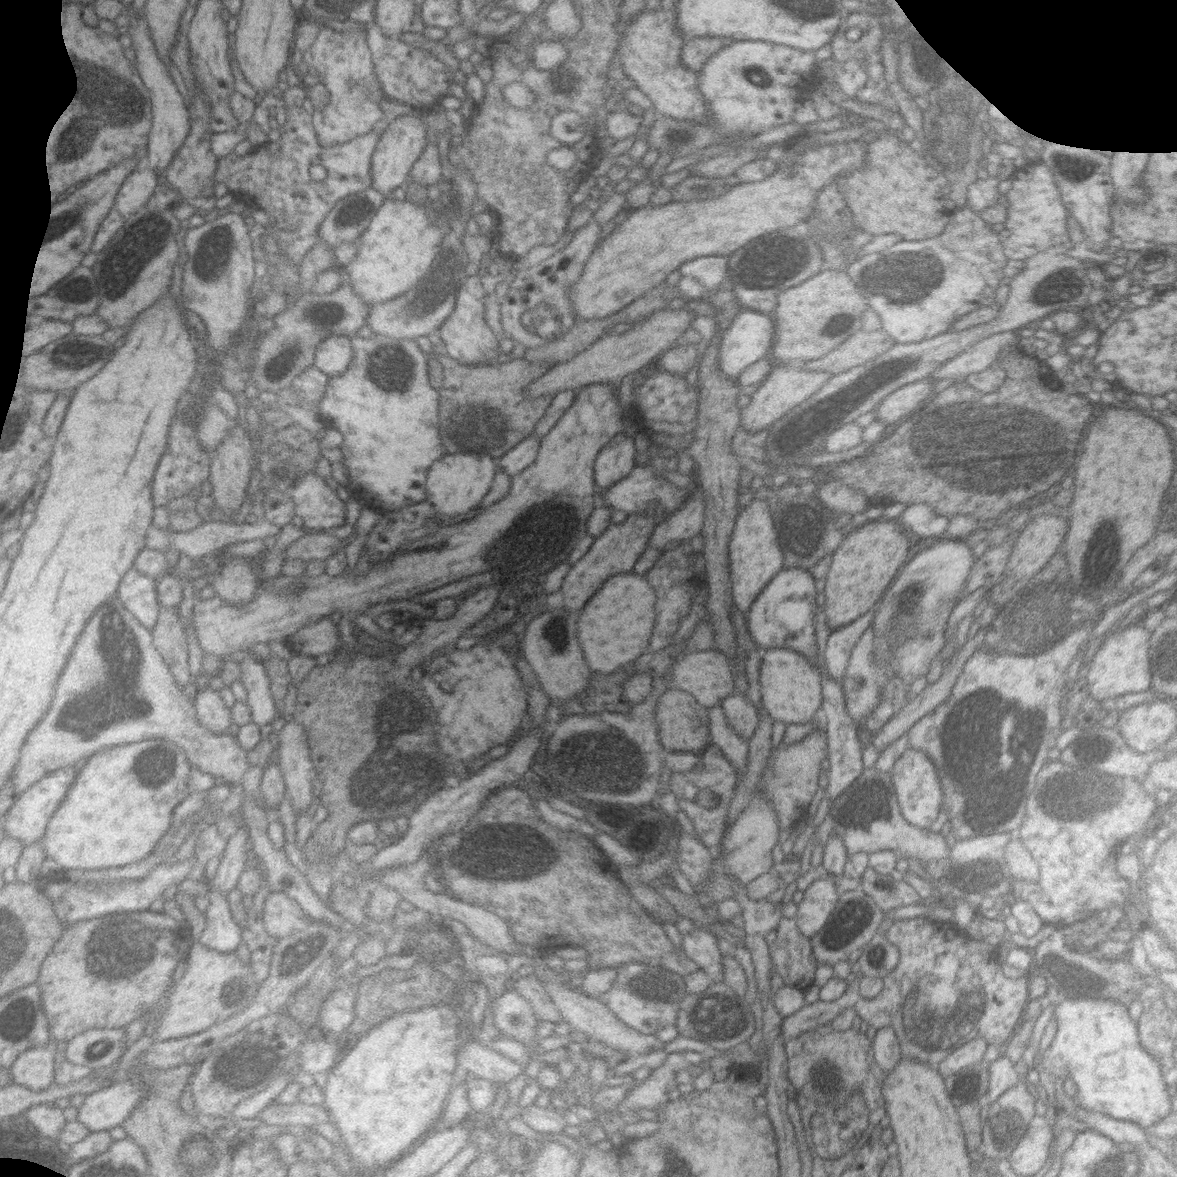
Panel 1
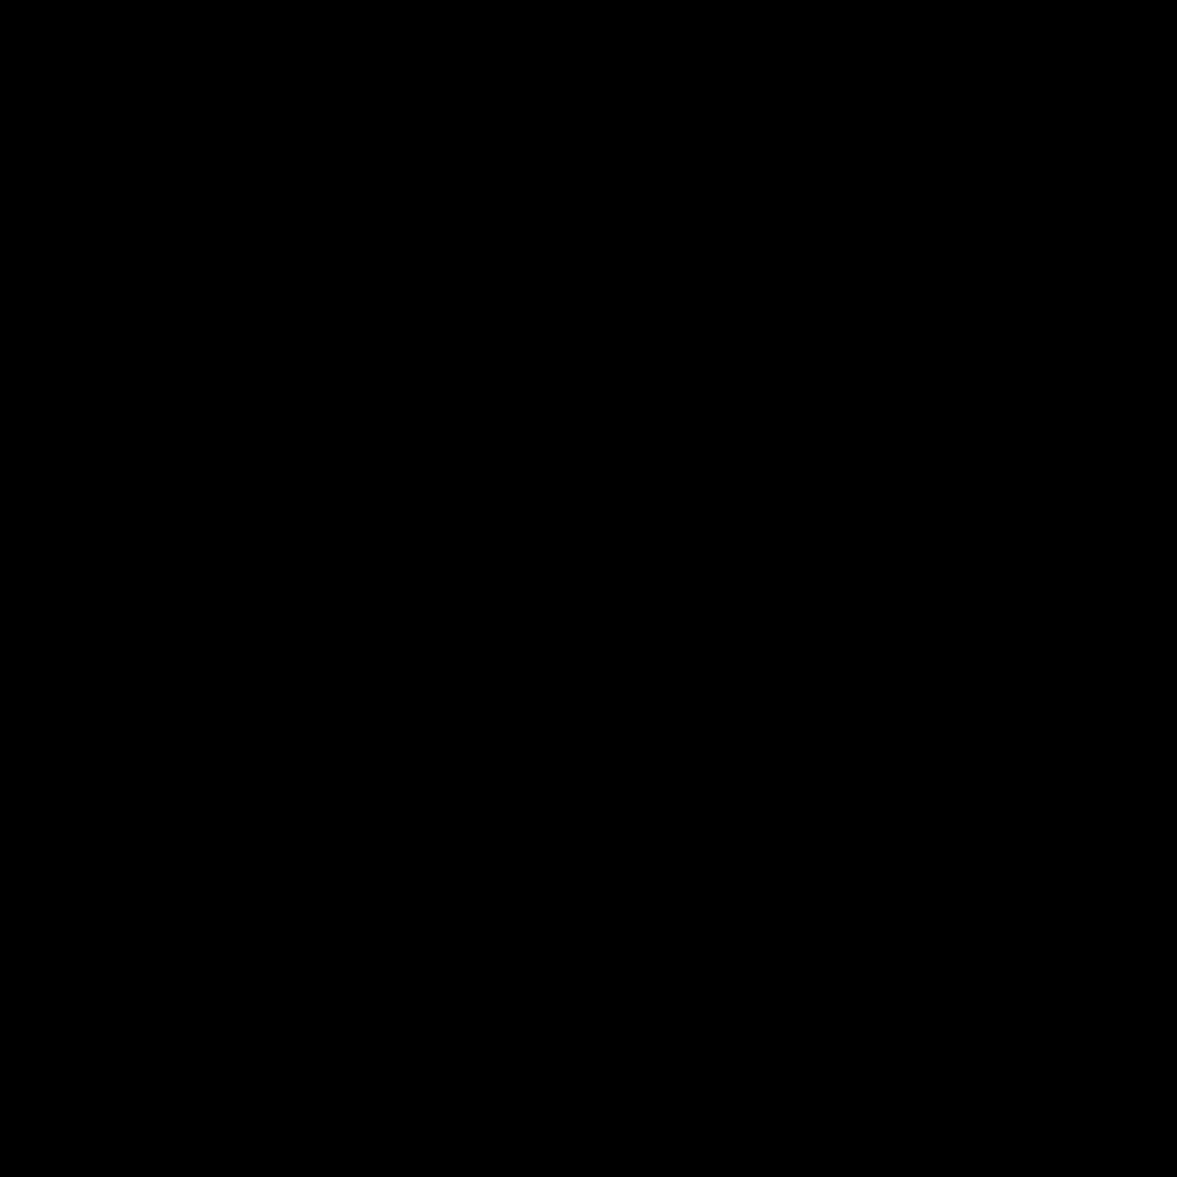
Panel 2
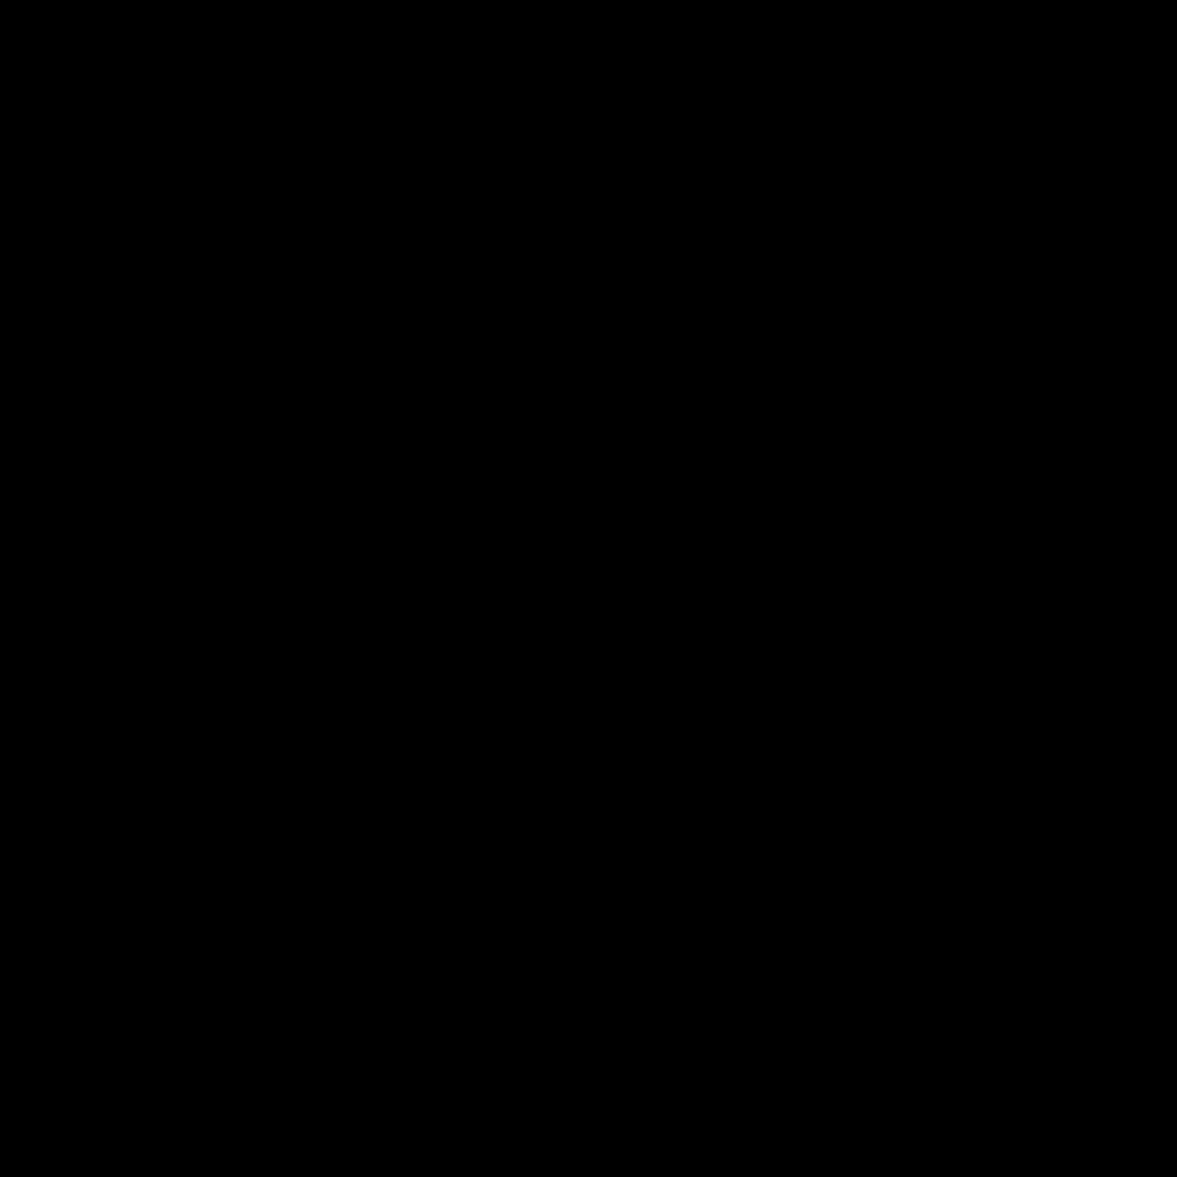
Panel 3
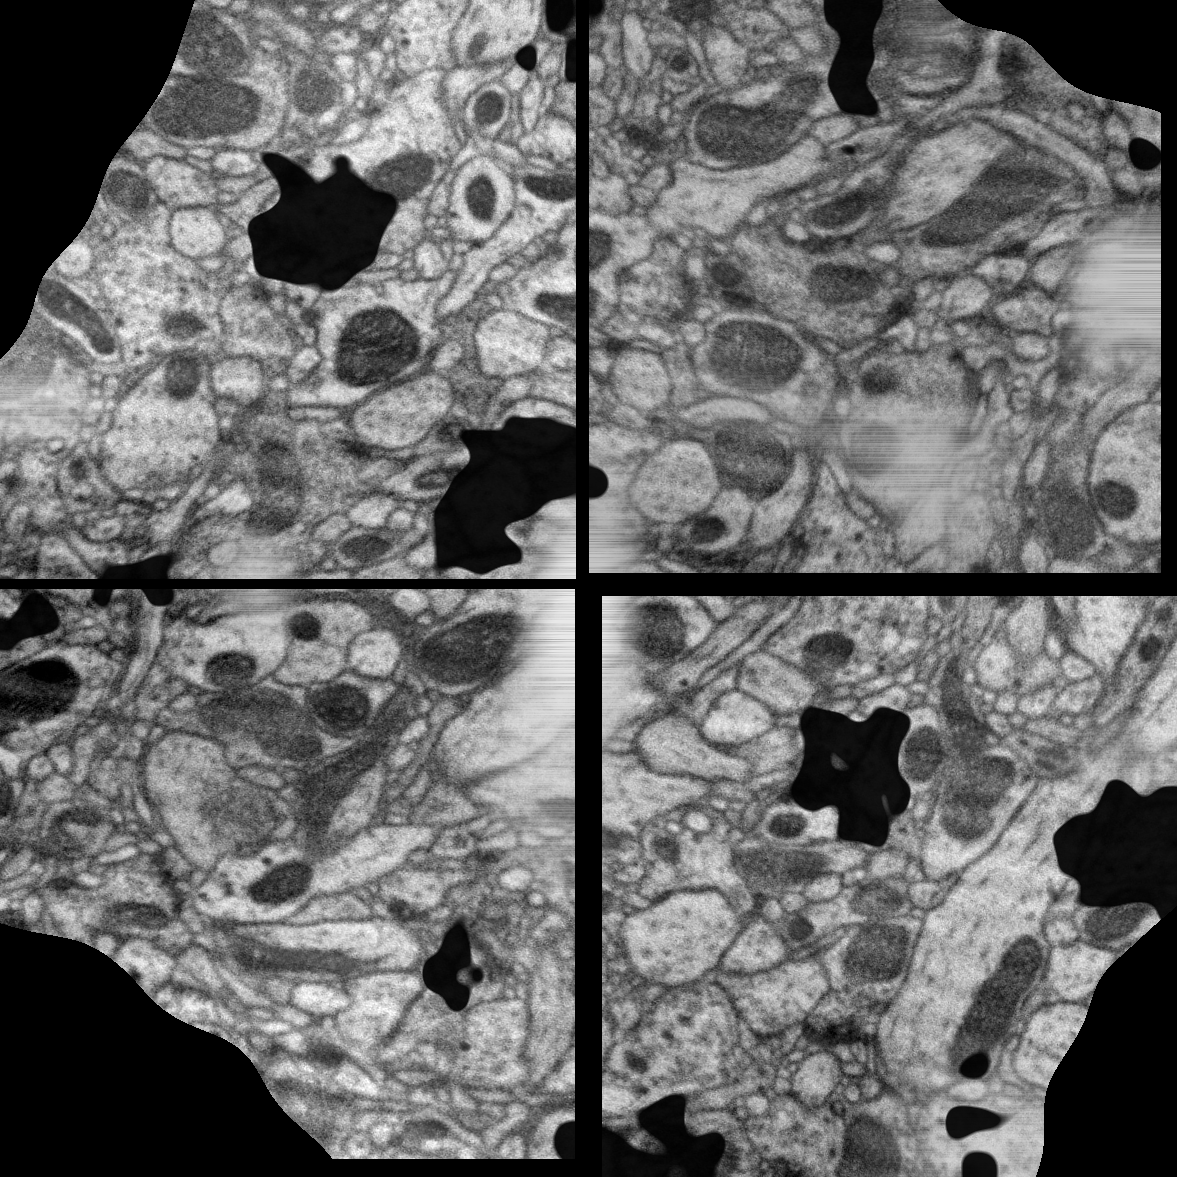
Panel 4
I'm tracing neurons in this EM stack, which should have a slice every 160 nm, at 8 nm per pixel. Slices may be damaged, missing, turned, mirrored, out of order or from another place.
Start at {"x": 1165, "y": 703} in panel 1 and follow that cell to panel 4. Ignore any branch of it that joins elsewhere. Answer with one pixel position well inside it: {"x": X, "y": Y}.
{"x": 178, "y": 183}

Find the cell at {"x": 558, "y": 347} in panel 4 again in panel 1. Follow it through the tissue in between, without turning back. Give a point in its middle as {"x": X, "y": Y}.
{"x": 740, "y": 714}

